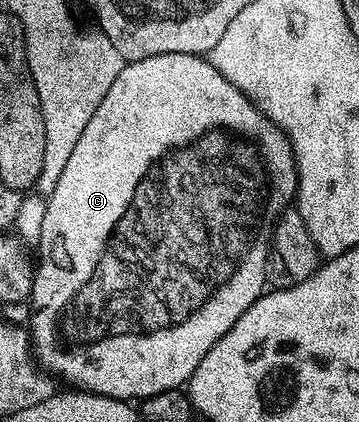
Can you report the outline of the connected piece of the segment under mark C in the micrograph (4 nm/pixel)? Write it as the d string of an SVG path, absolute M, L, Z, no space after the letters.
M162 53L158 57L146 57L133 63L125 62L122 73L118 73L118 77L114 81L114 85L110 85L106 97L102 97L102 105L98 105L98 109L94 109L94 117L90 117L86 129L82 129L82 137L78 137L78 145L74 145L74 149L66 161L66 169L62 169L62 177L58 177L58 185L54 185L54 193L46 196L45 203L48 204L45 205L44 216L40 219L40 263L38 259L34 267L30 296L30 338L32 353L37 364L41 368L50 369L53 376L59 377L61 380L64 378L68 382L65 384L71 385L73 388L86 391L89 395L105 395L111 399L143 401L163 391L175 391L183 388L187 384L188 378L194 373L194 369L198 369L198 361L202 361L202 357L206 357L206 353L210 353L210 349L219 341L221 335L225 335L229 327L234 325L234 321L238 321L238 317L242 317L242 313L246 313L246 309L250 309L250 305L254 305L256 298L265 294L270 248L274 243L276 222L279 221L280 215L286 209L293 206L297 182L294 153L283 129L270 122L237 87L230 85L230 81L226 81L226 77L222 77L222 73L218 73L218 69L214 69L214 65L207 58L186 53Z

